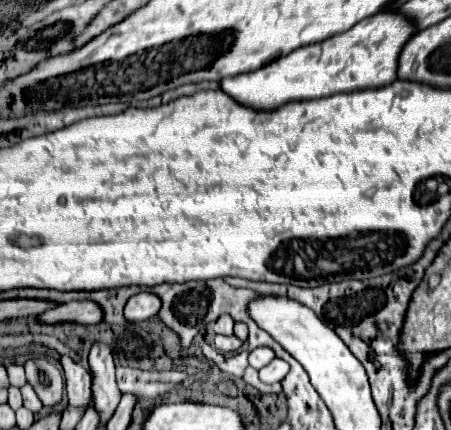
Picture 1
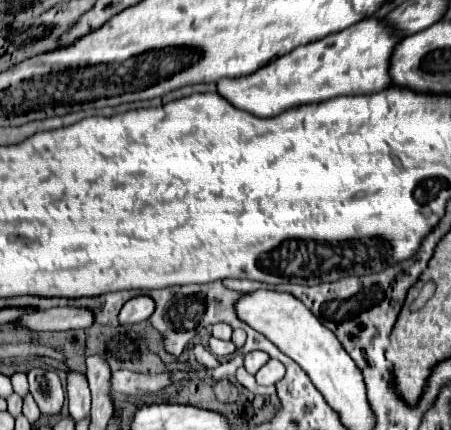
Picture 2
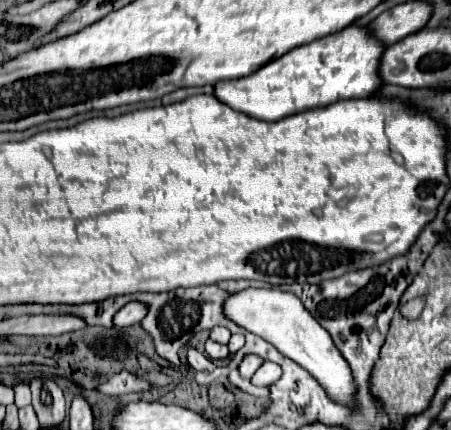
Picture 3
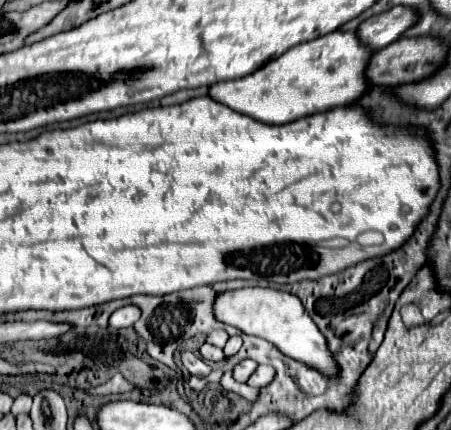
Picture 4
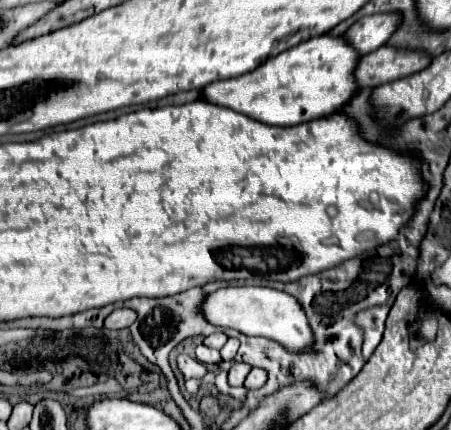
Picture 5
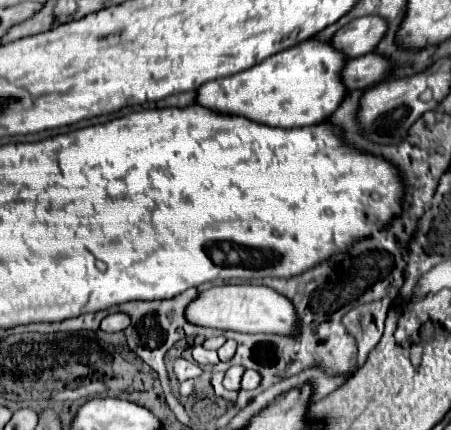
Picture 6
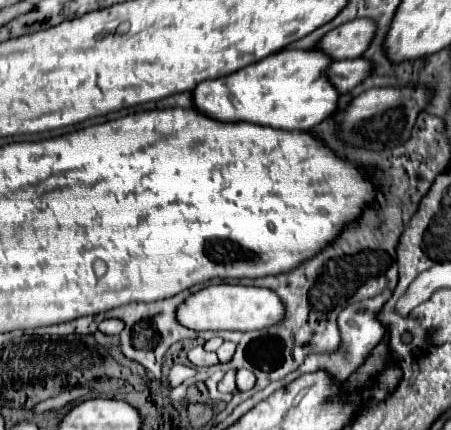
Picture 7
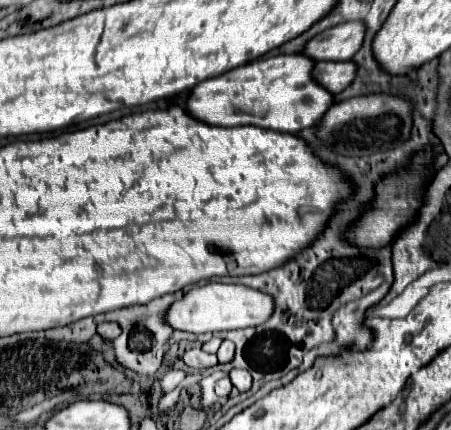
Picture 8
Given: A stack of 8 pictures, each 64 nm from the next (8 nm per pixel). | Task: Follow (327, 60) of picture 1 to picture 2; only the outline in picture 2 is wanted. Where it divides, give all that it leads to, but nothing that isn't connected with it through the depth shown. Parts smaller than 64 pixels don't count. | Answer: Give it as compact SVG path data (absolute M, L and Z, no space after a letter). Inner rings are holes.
M366 18L338 34L300 46L248 76L224 78L218 82L218 92L236 108L262 118L276 116L300 104L324 102L334 96L380 92L392 84L388 64L392 48L396 48L398 42L400 40L388 36L388 28L384 28L380 20Z

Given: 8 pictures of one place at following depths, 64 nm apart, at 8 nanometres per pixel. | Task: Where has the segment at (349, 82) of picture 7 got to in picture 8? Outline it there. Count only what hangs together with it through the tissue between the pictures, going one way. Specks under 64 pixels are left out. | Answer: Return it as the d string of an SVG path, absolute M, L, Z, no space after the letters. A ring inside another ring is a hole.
M352 60L318 62L314 68L314 78L332 94L340 94L356 78L356 64L352 64Z

